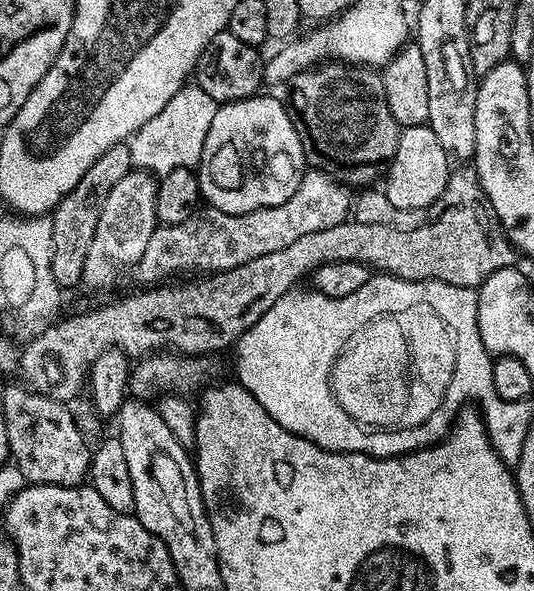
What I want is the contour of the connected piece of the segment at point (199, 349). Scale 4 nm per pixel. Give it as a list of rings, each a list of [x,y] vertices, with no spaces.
[[[469,165],[458,167],[461,167],[458,171],[457,168],[450,170],[447,185],[432,207],[447,207],[443,217],[439,217],[439,227],[445,235],[453,233],[457,239],[475,239],[475,245],[465,243],[463,247],[477,249],[429,249],[420,243],[414,246],[411,231],[409,237],[405,237],[403,230],[385,225],[363,225],[348,219],[328,229],[307,233],[278,252],[255,257],[235,269],[202,278],[205,280],[197,285],[157,285],[97,309],[67,319],[60,318],[24,344],[19,361],[22,380],[27,387],[40,391],[42,395],[56,393],[69,400],[81,389],[83,391],[91,365],[111,347],[118,347],[133,359],[167,348],[187,357],[205,357],[232,348],[242,333],[271,309],[283,293],[300,284],[297,282],[315,268],[331,261],[359,261],[376,272],[405,280],[434,279],[447,285],[478,288],[484,279],[491,277],[491,273],[514,266],[515,248],[491,209],[491,201],[487,201],[476,171]]]

